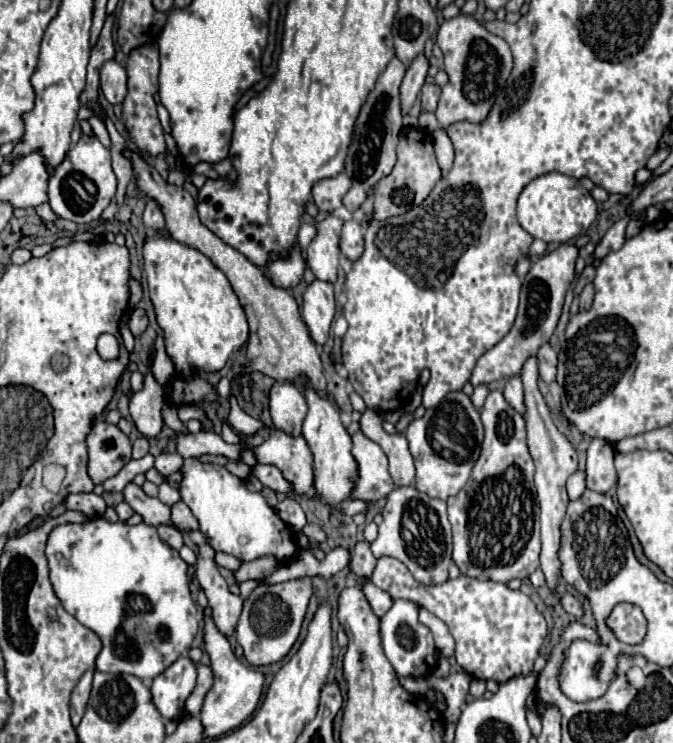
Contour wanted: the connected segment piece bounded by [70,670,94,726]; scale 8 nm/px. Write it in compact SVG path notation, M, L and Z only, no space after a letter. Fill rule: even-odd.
M86 670L80 678L80 682L76 684L74 692L72 692L72 704L70 704L70 714L72 714L72 724L78 726L82 716L84 716L84 710L86 710L86 702L88 702L88 696L90 696L90 688L92 688L92 674L94 670Z

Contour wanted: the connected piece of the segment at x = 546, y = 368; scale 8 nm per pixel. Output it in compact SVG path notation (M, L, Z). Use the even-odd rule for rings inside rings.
M544 344L544 346L538 350L536 358L538 358L538 362L540 362L540 378L542 378L546 384L552 384L552 382L556 380L556 362L558 362L556 352L554 352L548 344Z

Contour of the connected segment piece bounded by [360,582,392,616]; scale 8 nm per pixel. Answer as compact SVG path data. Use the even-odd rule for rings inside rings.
M366 582L366 584L362 584L360 588L362 588L362 592L364 592L366 600L370 602L372 610L374 610L378 616L382 616L382 614L390 608L392 598L390 598L386 592L382 592L380 588L376 588L372 582Z

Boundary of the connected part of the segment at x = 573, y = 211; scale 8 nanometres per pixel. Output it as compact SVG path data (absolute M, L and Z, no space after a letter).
M550 172L534 178L522 190L516 210L520 226L532 238L540 238L546 244L566 244L576 236L586 234L590 224L596 220L596 214L598 214L598 206L590 196L590 192L582 188L576 178L560 172Z

